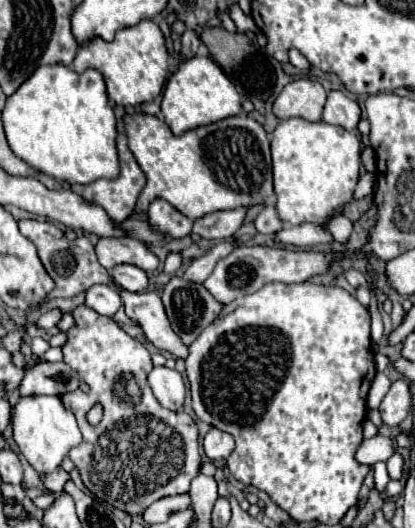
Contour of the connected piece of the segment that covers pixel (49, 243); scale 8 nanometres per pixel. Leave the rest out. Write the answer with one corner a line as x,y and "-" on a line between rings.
19,220
19,232
37,246
37,252
45,270
55,282
55,288
49,292
45,302
51,302
53,298
67,298
67,296
83,294
95,284
111,284
109,272
99,264
95,248
85,236
79,236
77,240
69,242
59,226
55,226
53,222
45,222
45,220

